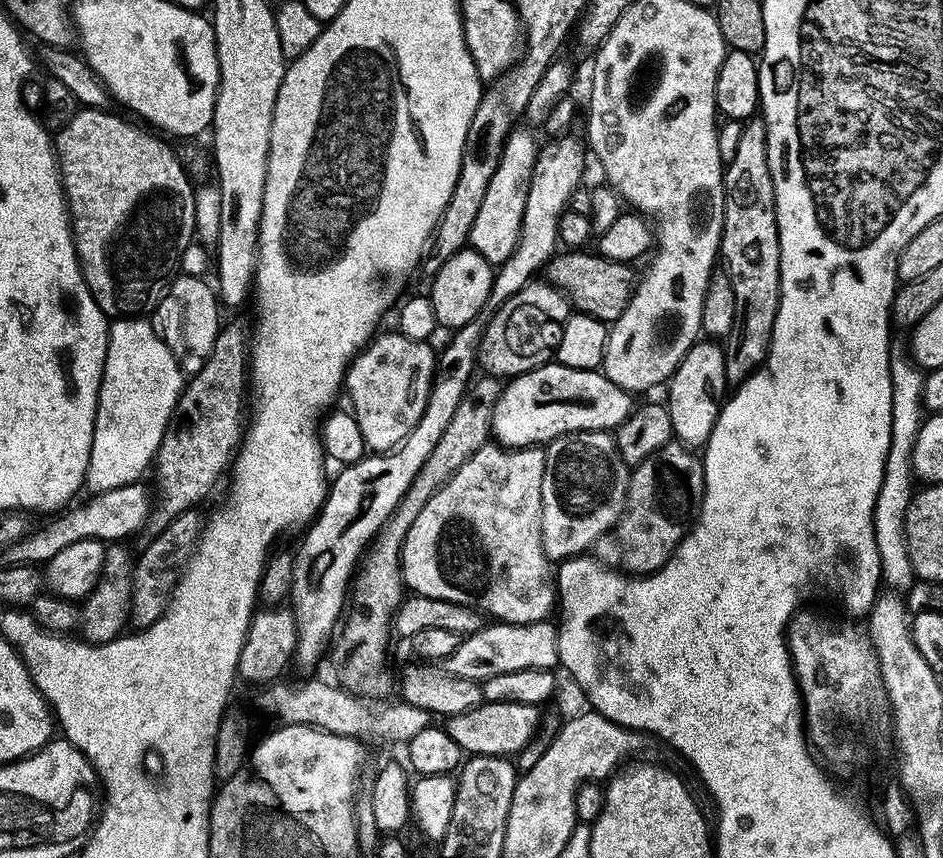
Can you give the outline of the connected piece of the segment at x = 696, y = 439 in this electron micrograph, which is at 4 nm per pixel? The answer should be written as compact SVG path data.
M697 341L669 381L667 389L669 392L666 407L671 416L673 435L679 443L693 450L707 447L729 388L727 351L715 341Z

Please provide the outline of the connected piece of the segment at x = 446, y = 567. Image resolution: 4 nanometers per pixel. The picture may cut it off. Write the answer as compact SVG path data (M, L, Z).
M489 442L434 498L430 500L430 506L422 510L418 516L418 522L408 535L408 541L403 545L404 565L402 575L405 579L406 588L409 593L434 598L438 602L454 602L467 608L474 608L477 612L493 621L502 624L517 624L526 626L527 624L543 624L551 621L552 611L558 608L558 584L554 579L554 564L549 560L548 552L544 549L544 507L542 506L542 482L546 478L546 451L543 447L534 448L505 448L495 442Z

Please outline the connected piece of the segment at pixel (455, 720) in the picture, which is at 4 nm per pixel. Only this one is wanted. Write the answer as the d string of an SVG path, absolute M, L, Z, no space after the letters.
M485 702L473 712L461 716L453 716L447 721L446 730L454 742L469 757L473 756L503 756L516 758L520 752L527 749L529 743L536 739L541 730L542 713L537 706L526 706L514 702L490 704Z

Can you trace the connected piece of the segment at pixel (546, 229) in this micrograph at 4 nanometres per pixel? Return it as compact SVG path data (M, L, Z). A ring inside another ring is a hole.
M565 134L559 138L553 139L553 144L548 144L539 149L536 157L536 169L532 175L530 182L530 194L526 204L526 214L524 215L524 229L520 235L520 245L516 247L516 253L506 261L499 265L496 273L496 281L494 282L494 290L492 297L488 299L488 308L497 310L502 307L508 300L518 295L529 284L537 279L536 274L540 273L551 262L552 257L557 255L558 248L556 243L562 240L562 227L560 228L560 219L569 211L569 204L575 198L575 192L585 183L584 167L590 161L589 153L586 151L586 144L583 139L580 140L576 134Z

